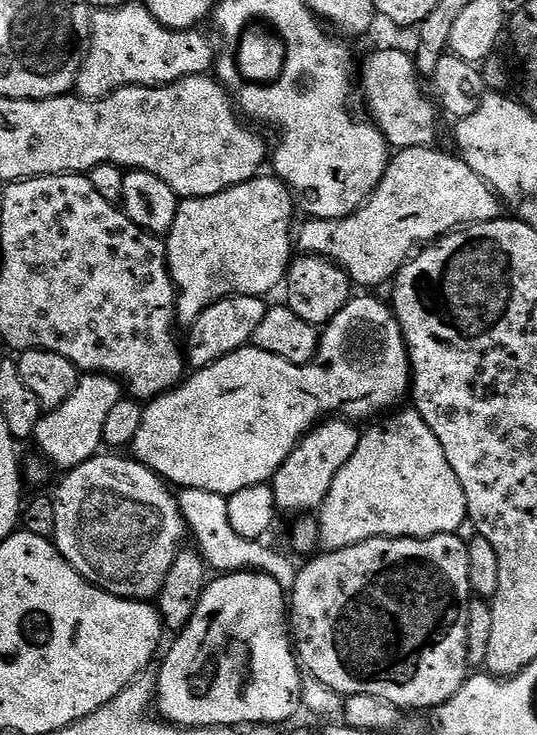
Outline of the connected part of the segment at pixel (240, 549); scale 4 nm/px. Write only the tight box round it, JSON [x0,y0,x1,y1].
[178,488,297,590]

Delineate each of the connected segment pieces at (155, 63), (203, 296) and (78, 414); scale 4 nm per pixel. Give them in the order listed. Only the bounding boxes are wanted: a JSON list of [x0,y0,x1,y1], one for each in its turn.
[[75,2,217,100],[166,174,298,326],[34,374,122,470]]

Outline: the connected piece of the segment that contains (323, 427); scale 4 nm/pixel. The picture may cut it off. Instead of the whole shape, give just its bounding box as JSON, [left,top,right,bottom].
[270,418,361,513]

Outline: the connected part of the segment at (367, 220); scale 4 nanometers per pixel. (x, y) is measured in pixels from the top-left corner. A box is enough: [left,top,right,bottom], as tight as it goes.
[299,149,502,290]

